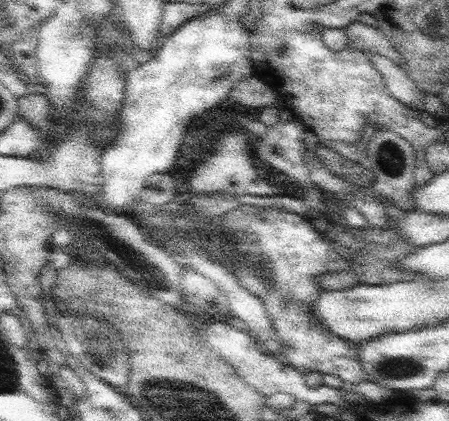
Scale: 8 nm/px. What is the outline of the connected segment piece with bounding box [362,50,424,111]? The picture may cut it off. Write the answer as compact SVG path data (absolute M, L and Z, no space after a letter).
M362 50L362 52L370 57L370 60L373 60L375 67L384 77L386 86L396 97L396 100L414 110L424 110L423 91L418 88L416 82L399 64L377 52L368 52L367 50Z

